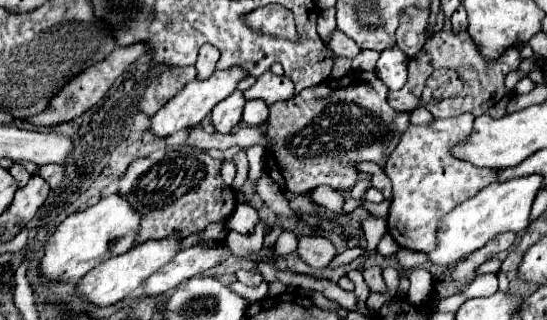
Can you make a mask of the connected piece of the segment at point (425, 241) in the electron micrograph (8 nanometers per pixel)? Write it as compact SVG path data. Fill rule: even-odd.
M462 113L460 117L434 119L434 123L426 127L408 125L402 133L402 141L392 151L384 173L392 181L392 203L388 213L388 227L394 229L390 235L398 245L412 251L432 251L434 235L440 215L452 211L458 203L474 197L482 187L494 181L498 171L478 169L472 163L450 157L450 147L454 143L464 143L472 131L472 113ZM408 245L424 245L424 247L408 247Z

